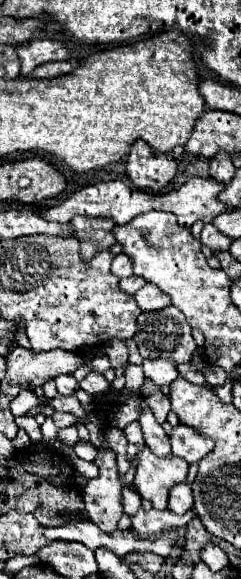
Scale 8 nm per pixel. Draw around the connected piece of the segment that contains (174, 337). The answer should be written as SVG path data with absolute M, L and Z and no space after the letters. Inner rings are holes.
M168 306L156 312L142 312L138 316L138 330L134 334L134 342L144 358L168 358L174 362L190 362L190 358L198 350L190 332L192 328L186 322L184 314L176 306Z

